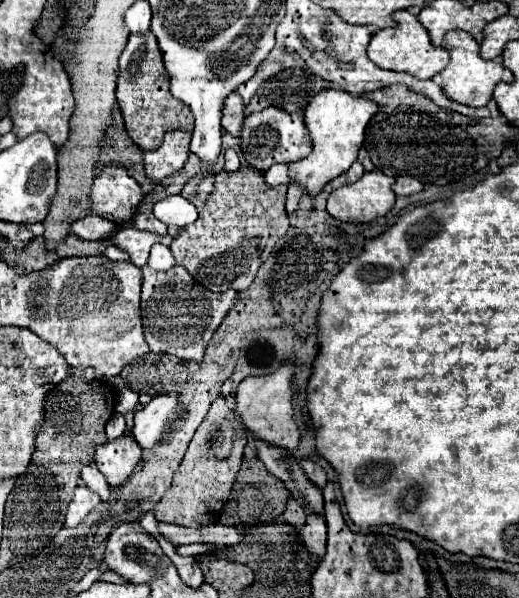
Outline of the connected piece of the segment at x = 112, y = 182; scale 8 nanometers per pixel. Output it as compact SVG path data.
M109 165L95 177L89 193L93 201L93 213L111 221L129 221L135 207L146 194L139 183L127 173L125 167Z

